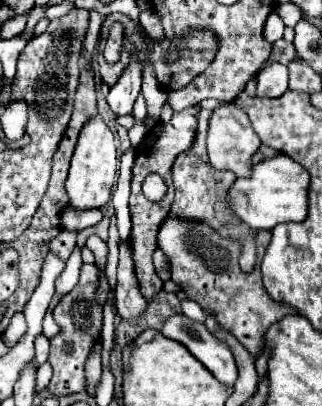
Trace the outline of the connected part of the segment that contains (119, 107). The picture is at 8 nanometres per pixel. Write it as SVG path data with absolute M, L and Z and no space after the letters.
M133 47L129 65L125 67L119 81L109 89L107 103L117 115L129 115L133 111L133 103L139 91L141 91L141 63L137 49Z

